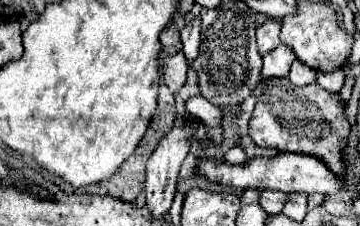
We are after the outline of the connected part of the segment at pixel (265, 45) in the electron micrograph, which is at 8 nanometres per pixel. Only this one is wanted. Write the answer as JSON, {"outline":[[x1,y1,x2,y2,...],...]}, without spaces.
{"outline":[[269,18,263,22,261,28,257,28,257,50,261,56,265,56,277,46,279,46,279,22]]}

